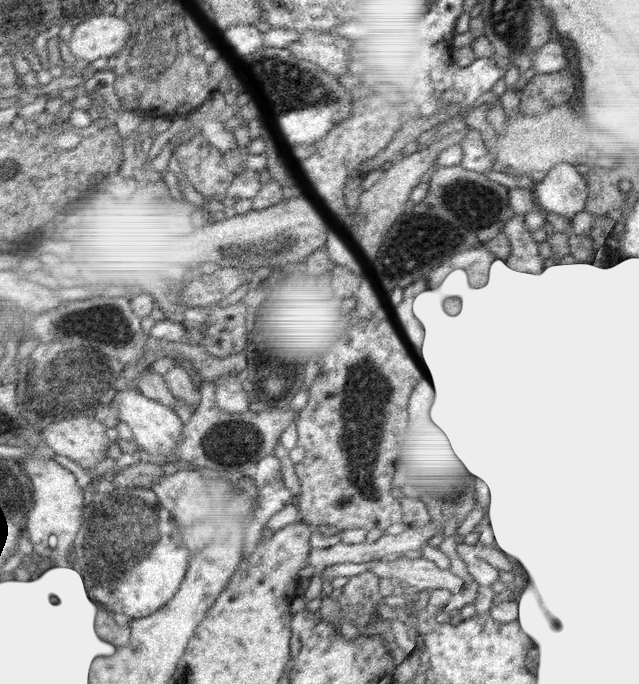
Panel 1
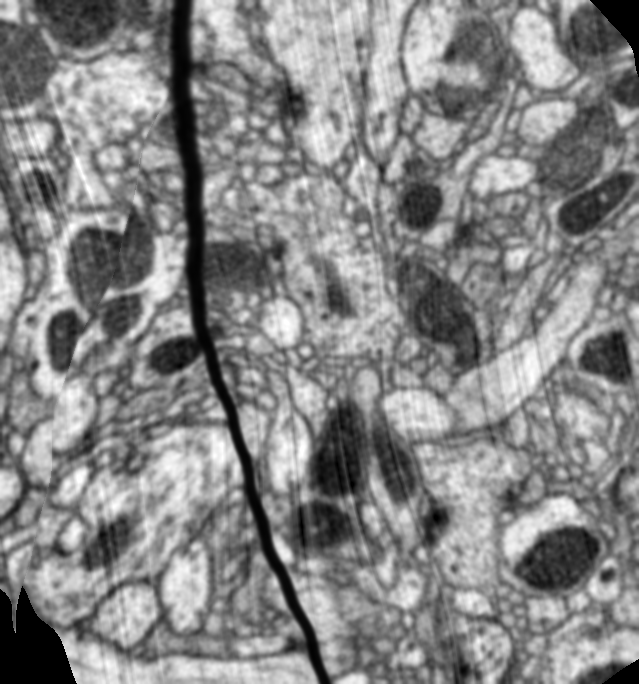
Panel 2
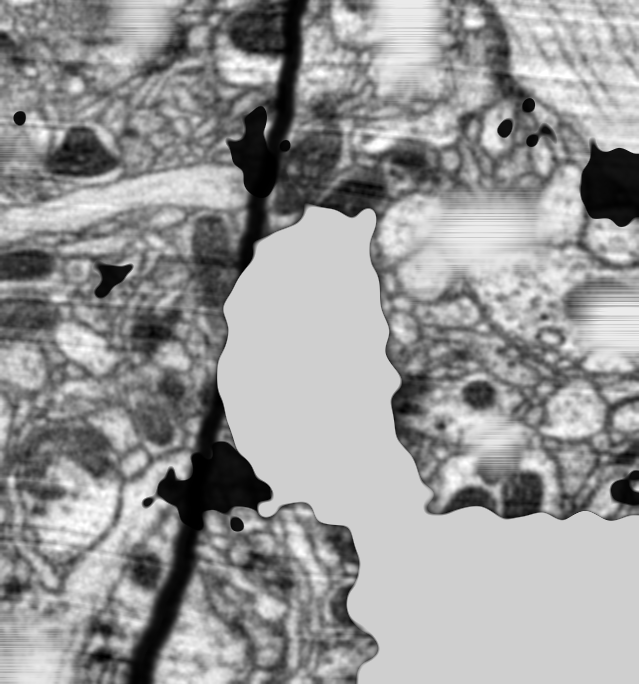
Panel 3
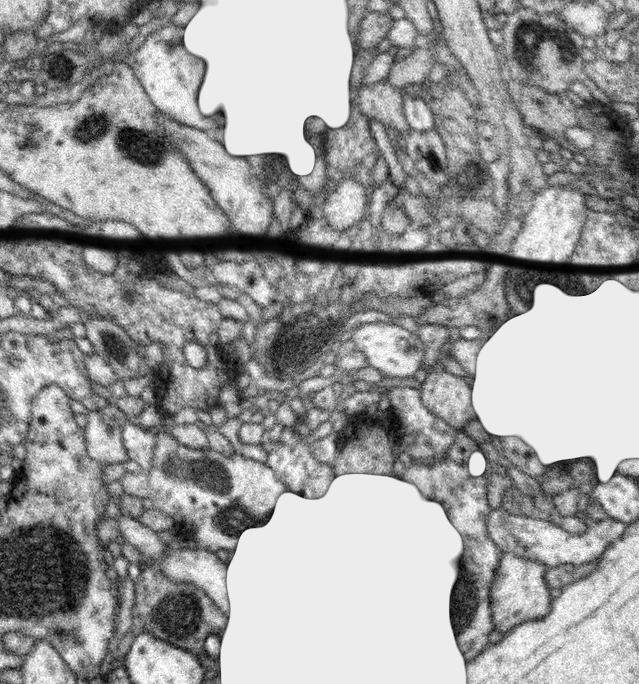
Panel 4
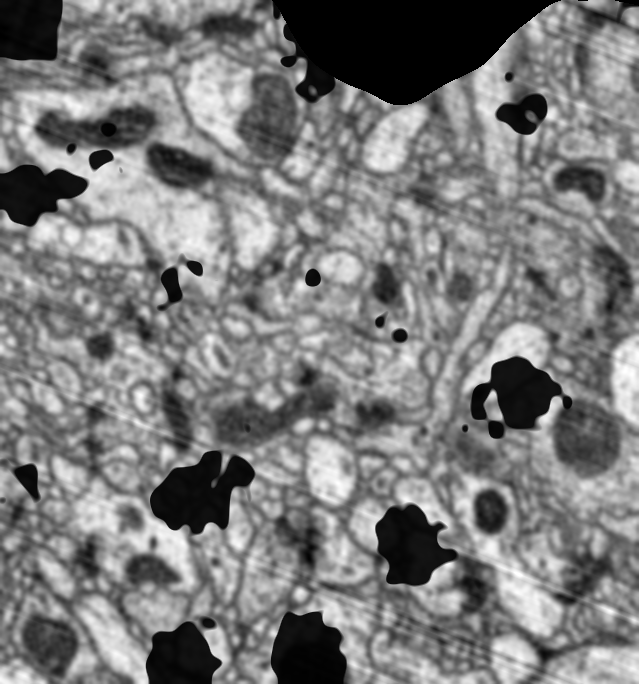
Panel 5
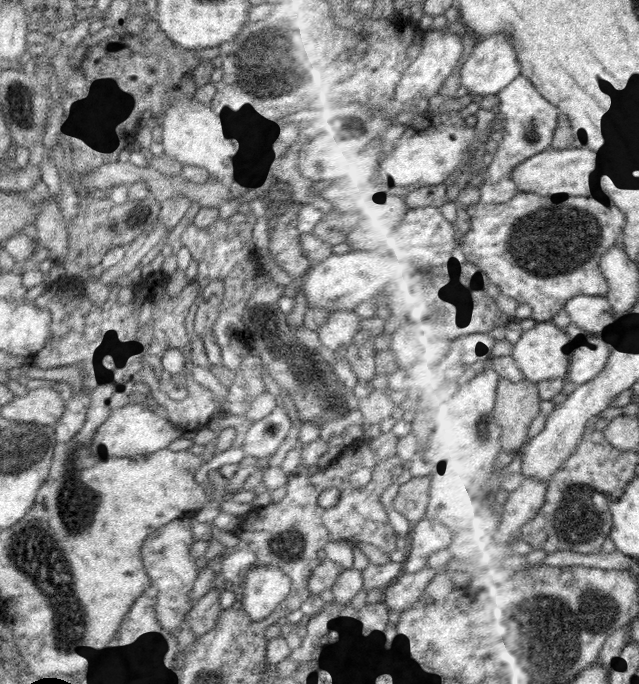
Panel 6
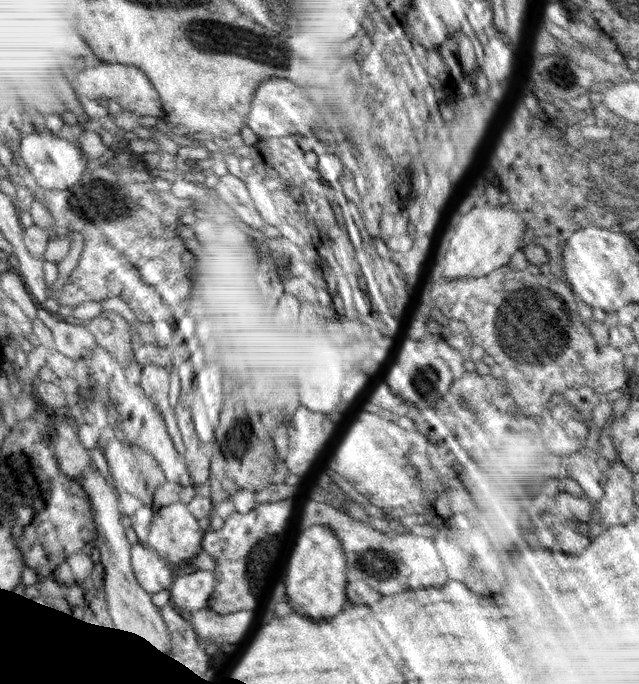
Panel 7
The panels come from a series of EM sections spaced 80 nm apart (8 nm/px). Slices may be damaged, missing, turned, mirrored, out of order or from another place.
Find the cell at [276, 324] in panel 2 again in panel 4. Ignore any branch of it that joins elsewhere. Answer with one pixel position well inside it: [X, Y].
[395, 351]

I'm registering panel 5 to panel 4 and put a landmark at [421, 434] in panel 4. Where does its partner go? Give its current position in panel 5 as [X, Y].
[334, 562]

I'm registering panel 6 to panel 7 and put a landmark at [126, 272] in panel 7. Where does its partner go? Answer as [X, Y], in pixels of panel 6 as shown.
[359, 498]

